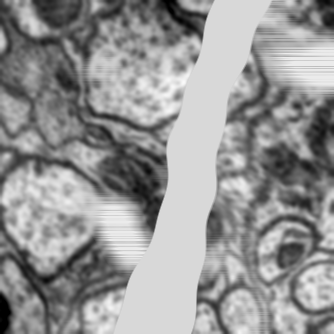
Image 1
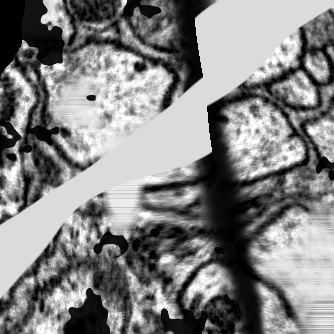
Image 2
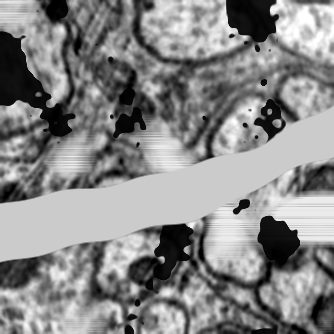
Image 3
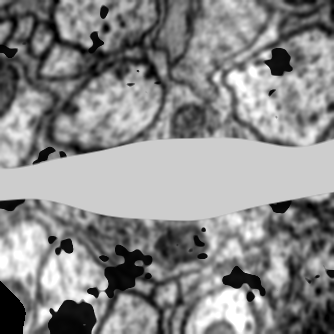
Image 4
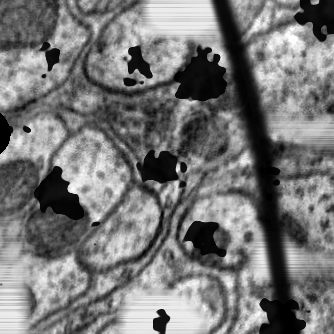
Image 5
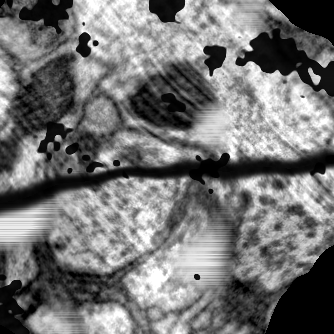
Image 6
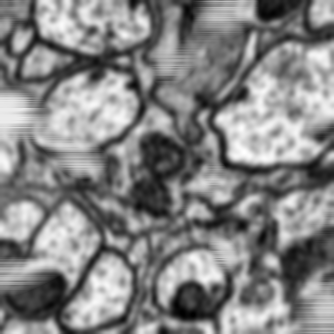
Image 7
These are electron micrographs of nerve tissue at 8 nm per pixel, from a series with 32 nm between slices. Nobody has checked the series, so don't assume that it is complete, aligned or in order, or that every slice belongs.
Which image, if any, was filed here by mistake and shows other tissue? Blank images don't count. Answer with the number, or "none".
6

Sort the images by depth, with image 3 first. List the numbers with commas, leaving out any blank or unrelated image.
3, 5, 4, 7, 2, 1

